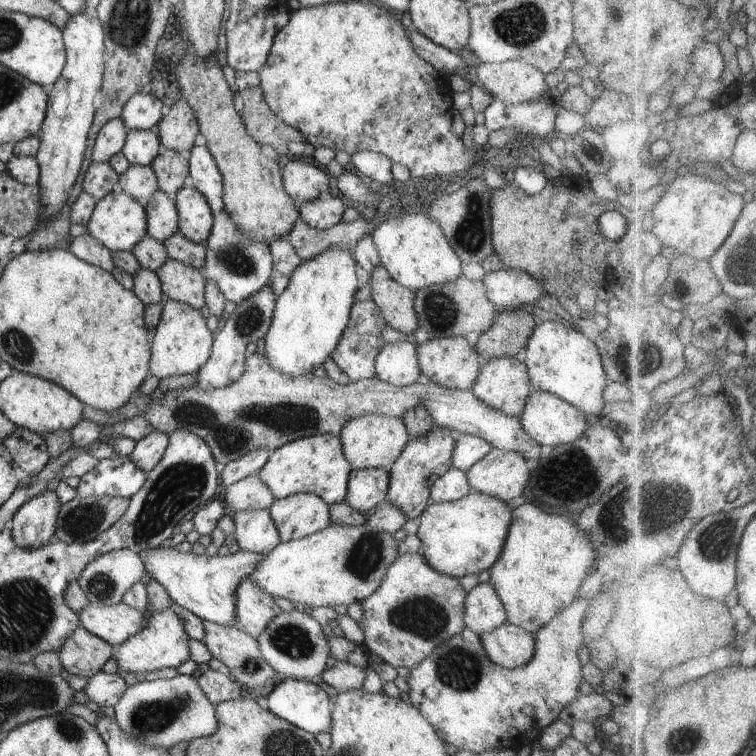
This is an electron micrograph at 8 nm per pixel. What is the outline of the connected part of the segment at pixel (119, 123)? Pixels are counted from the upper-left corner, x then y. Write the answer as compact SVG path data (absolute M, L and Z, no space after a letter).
M121 117L109 120L96 136L92 151L93 162L109 162L118 152L121 152L128 136L128 128Z

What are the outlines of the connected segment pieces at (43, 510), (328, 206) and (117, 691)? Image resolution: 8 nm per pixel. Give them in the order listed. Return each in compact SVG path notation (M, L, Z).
M54 489L30 498L12 516L8 526L16 546L36 550L56 534L61 504Z
M319 197L310 202L304 202L300 205L300 218L308 226L317 229L326 229L337 225L342 220L342 214L346 206L340 198L331 197L327 200L321 200Z
M100 671L89 677L88 684L83 691L90 701L93 701L93 706L103 711L107 706L114 706L120 697L124 696L128 687L118 672L107 674Z

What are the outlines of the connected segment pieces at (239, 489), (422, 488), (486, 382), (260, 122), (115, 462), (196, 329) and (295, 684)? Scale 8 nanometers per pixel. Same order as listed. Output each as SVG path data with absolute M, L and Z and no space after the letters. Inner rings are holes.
M254 473L228 486L222 501L230 512L236 513L244 510L269 509L275 499L262 479Z
M446 428L431 429L428 434L411 438L402 450L402 454L394 461L390 467L388 494L385 500L400 508L408 519L418 518L426 506L432 484L445 472L452 469L452 454L456 446L456 433L446 430Z
M520 356L486 358L480 367L480 374L476 379L476 384L470 389L472 394L482 400L484 404L488 404L494 410L500 410L508 416L519 418L522 414L528 396L534 390L531 386L530 376L526 370L526 364L521 360Z
M247 87L236 93L236 103L239 106L239 115L248 130L248 134L258 142L261 146L272 146L277 154L290 154L294 159L310 158L314 154L314 147L306 136L296 128L286 124L275 112L266 104L264 100L263 90L256 87Z
M128 455L102 459L80 478L80 486L75 488L76 497L113 496L130 498L146 482L144 470L140 470Z
M166 298L160 322L152 333L150 372L161 380L170 376L182 376L182 374L198 374L212 354L214 337L200 310L184 302Z
M286 677L266 697L266 705L274 716L315 735L320 732L330 732L333 709L332 695L332 692L319 681L302 681Z

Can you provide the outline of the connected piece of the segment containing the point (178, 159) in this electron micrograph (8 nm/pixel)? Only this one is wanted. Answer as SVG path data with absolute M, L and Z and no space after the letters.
M162 148L151 166L162 192L174 196L180 188L188 185L188 161L179 152Z

